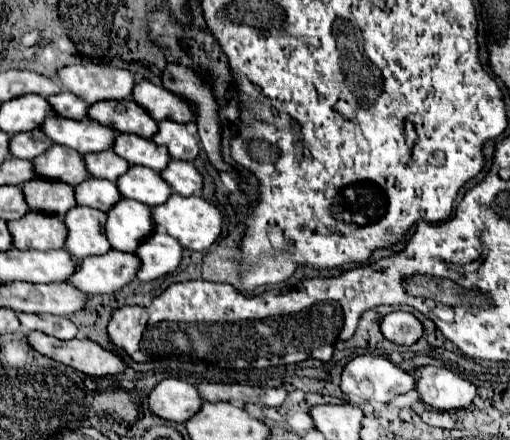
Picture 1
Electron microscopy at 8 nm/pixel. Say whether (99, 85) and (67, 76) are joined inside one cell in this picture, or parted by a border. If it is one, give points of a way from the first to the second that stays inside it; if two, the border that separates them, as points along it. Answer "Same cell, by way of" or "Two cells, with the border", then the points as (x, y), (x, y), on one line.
Same cell, by way of (83, 86)

